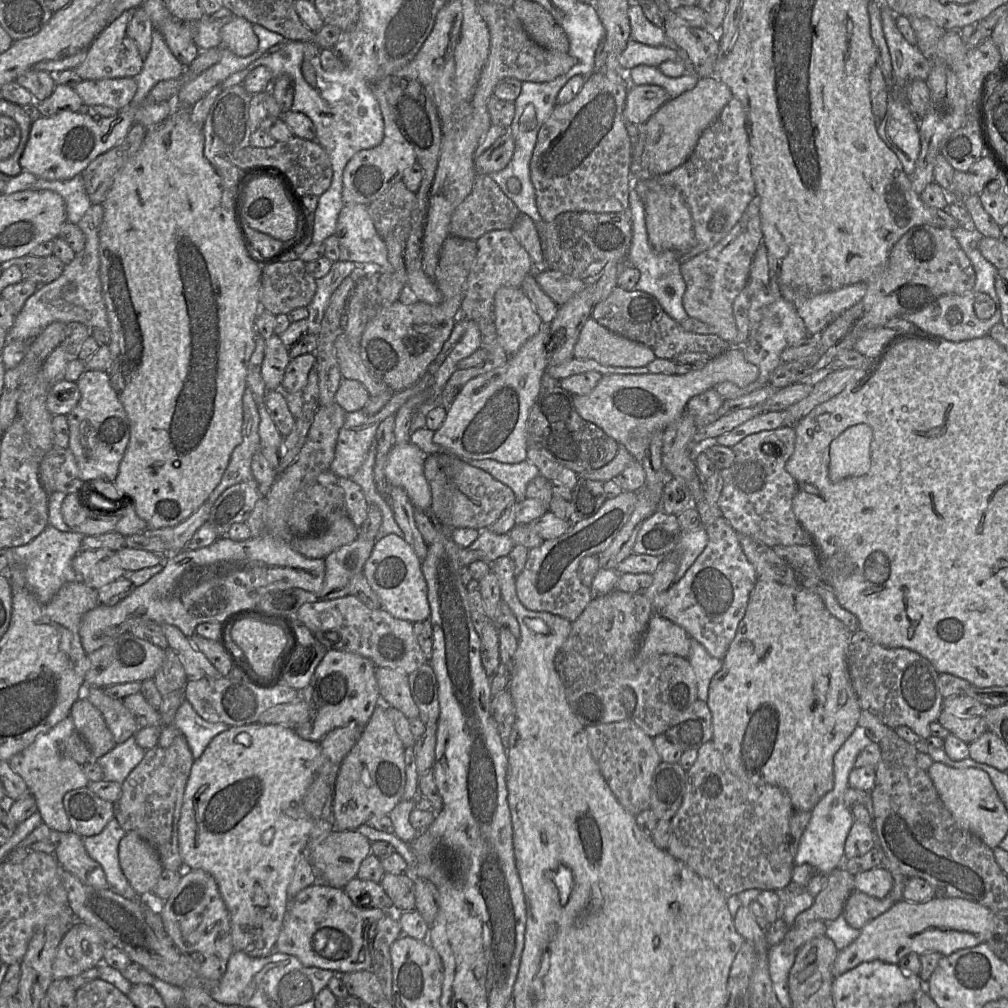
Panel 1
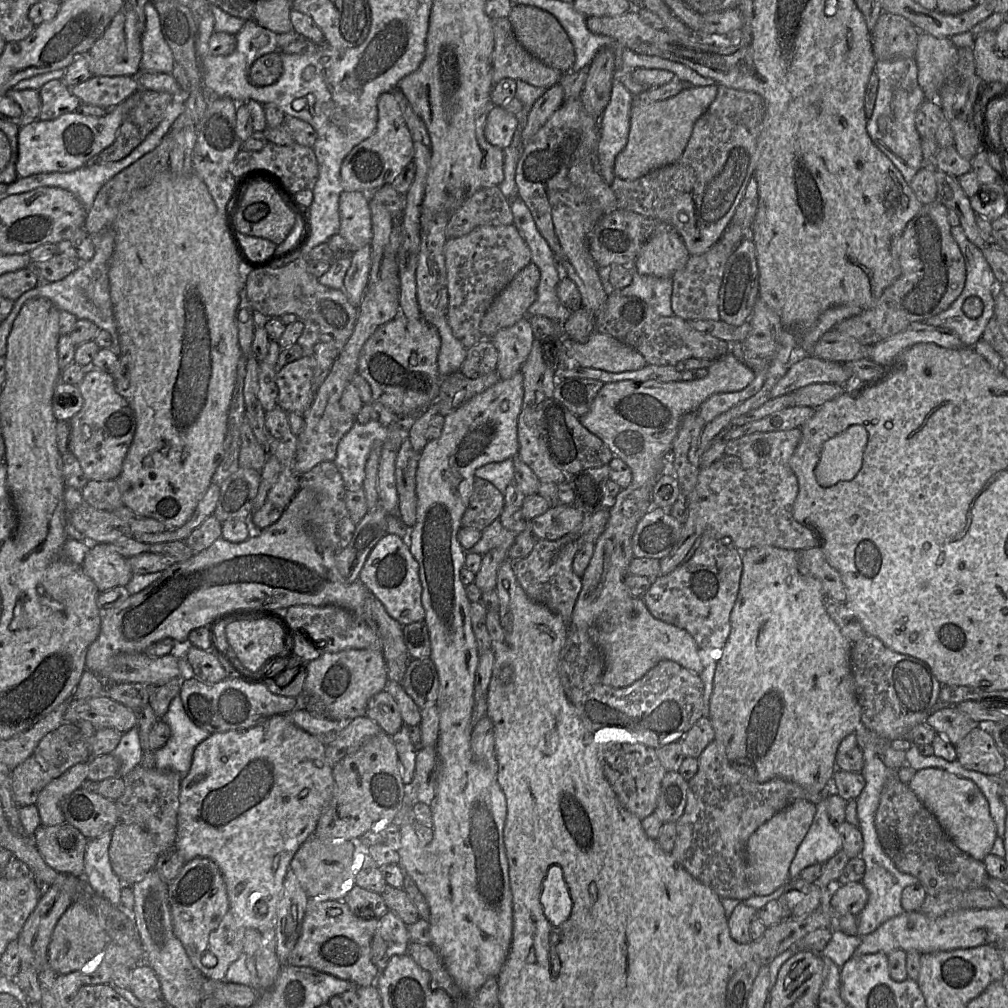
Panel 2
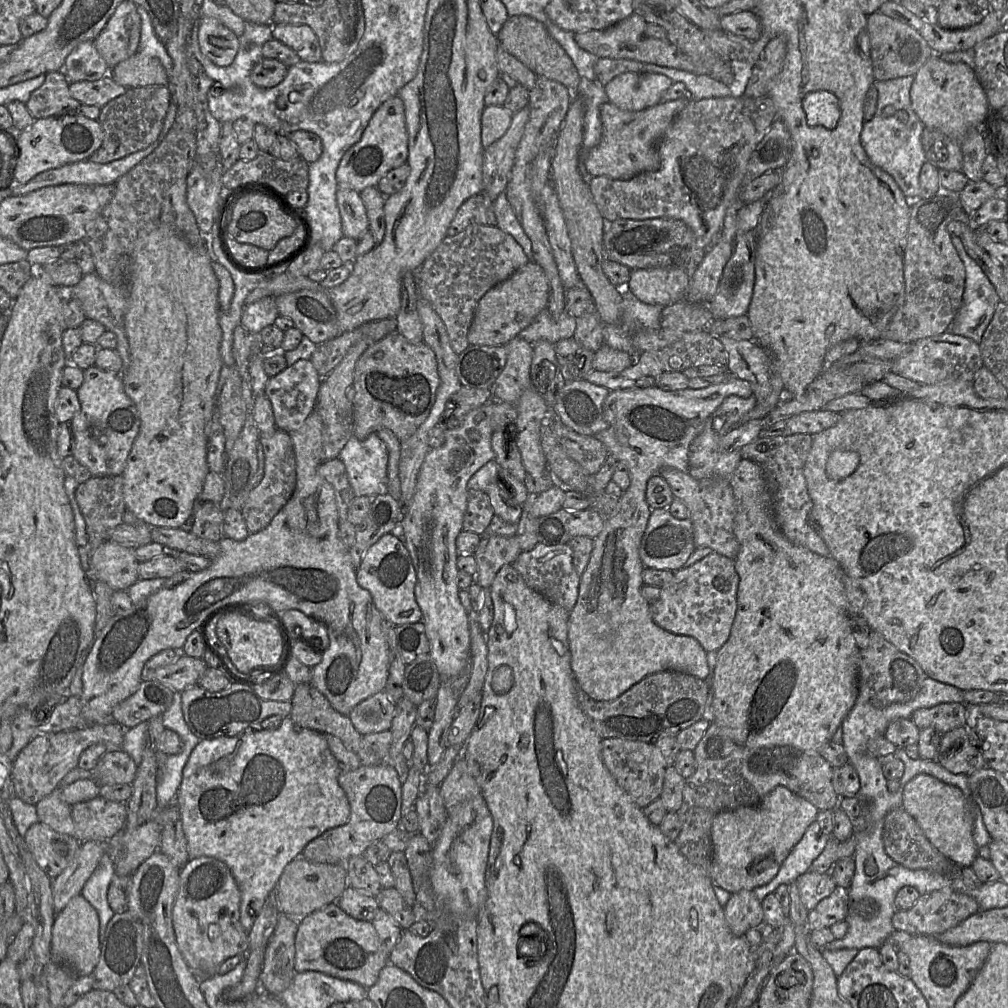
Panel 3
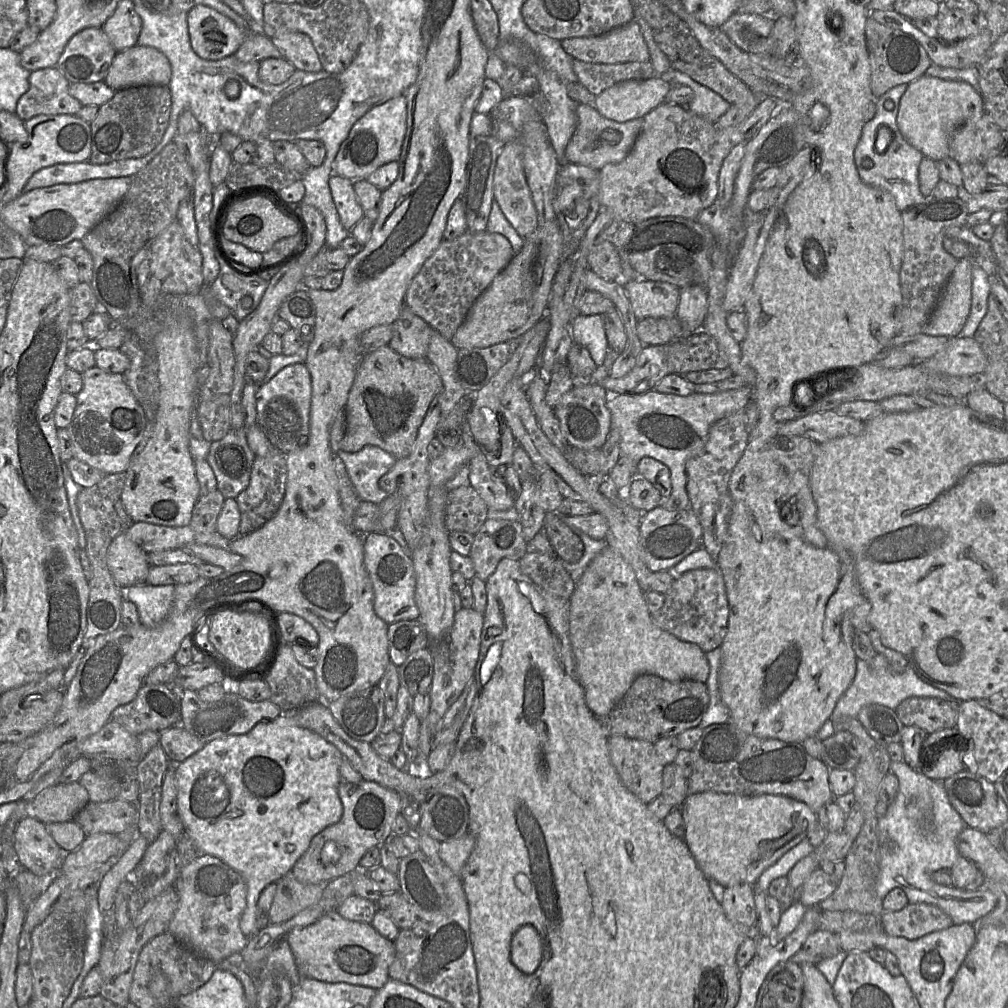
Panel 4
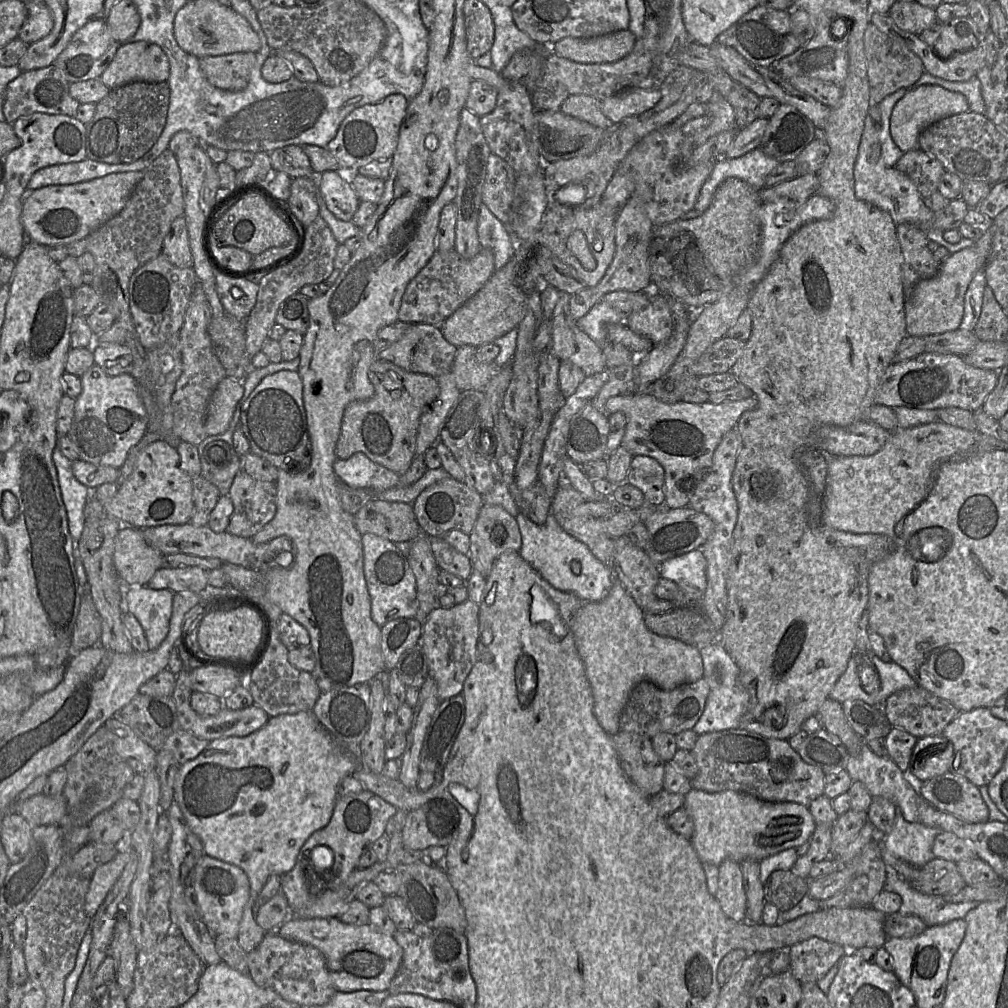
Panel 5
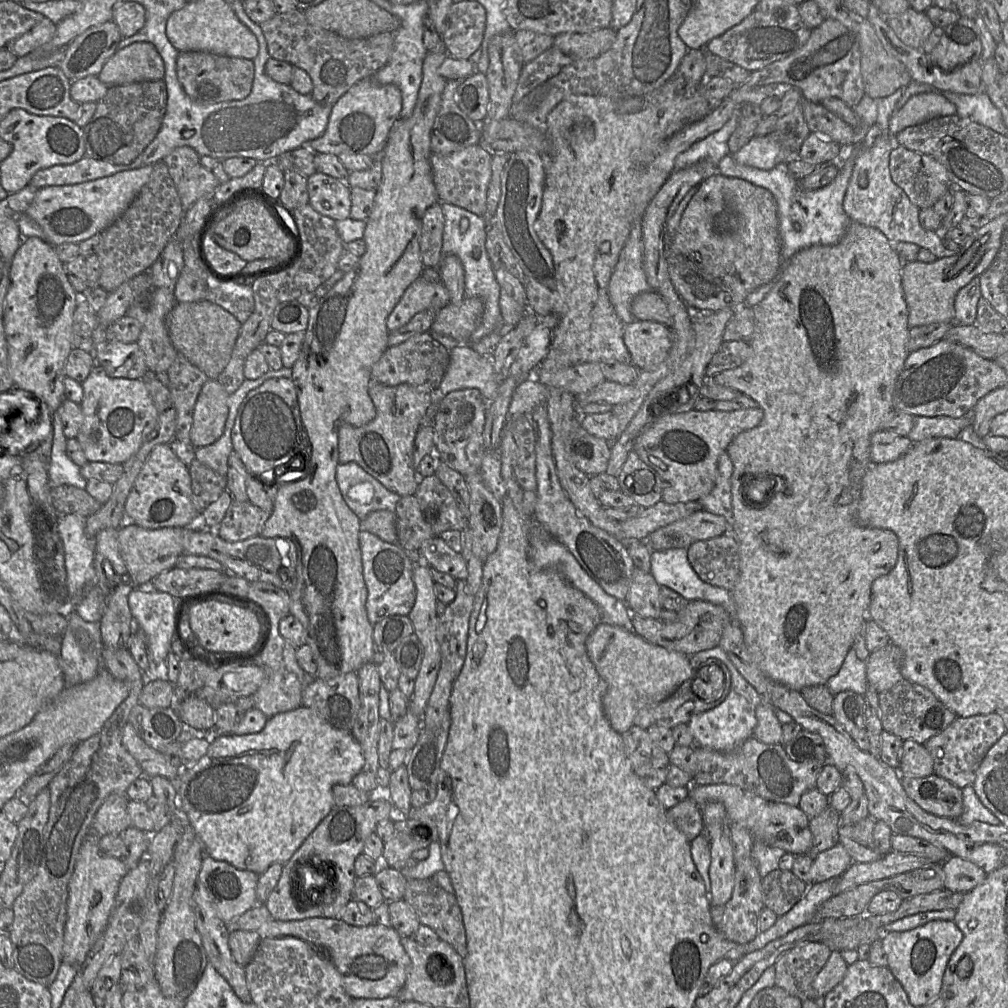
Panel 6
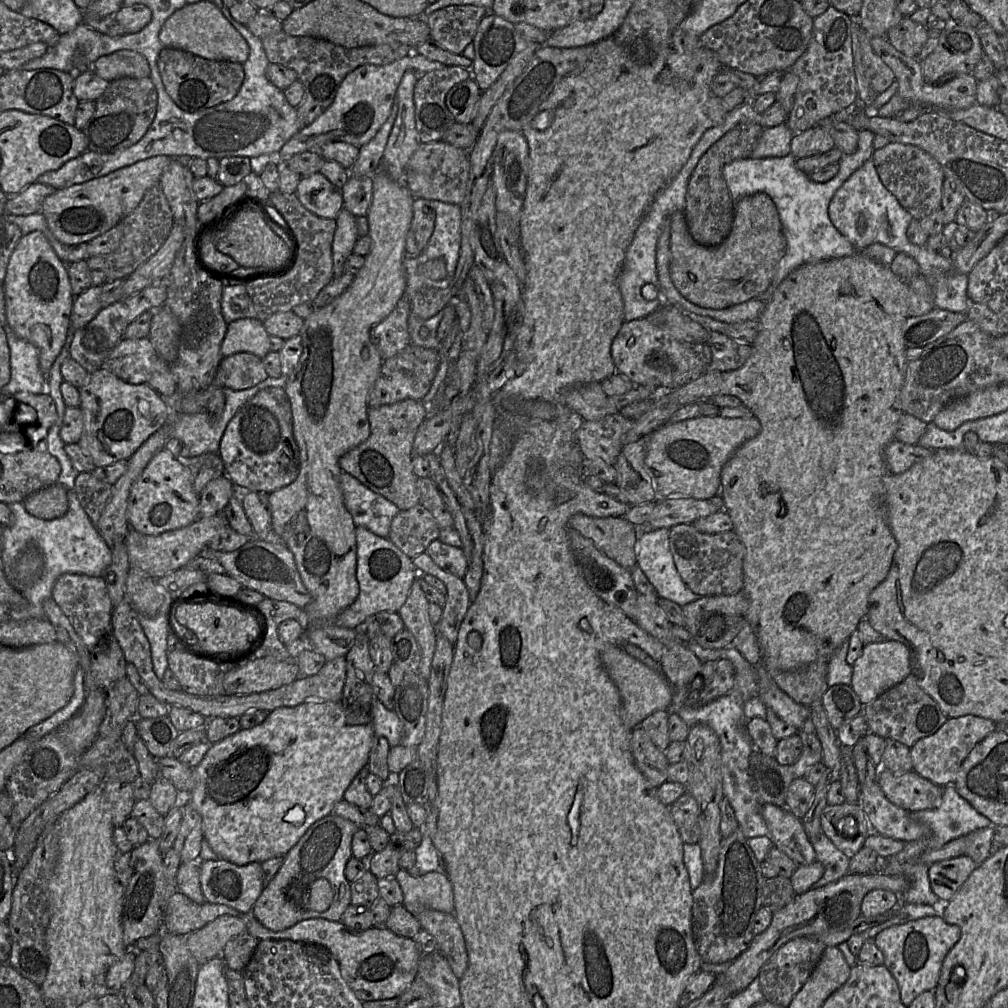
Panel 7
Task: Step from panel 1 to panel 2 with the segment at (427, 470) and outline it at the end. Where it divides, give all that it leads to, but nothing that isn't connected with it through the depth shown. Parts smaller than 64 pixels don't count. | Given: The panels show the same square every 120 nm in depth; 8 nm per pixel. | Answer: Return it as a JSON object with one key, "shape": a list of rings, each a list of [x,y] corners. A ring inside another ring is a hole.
{"shape":[[[475,477],[469,505],[461,519],[462,527],[481,532],[499,519],[504,503],[504,495],[491,482]]]}

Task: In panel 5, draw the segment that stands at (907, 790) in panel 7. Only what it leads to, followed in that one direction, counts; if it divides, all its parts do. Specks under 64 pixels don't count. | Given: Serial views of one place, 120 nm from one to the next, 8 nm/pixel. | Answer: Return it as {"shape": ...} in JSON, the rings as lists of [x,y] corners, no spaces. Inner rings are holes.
{"shape":[[[947,772],[919,783],[917,789],[922,798],[935,808],[964,822],[989,820],[989,809],[979,787],[959,774]]]}

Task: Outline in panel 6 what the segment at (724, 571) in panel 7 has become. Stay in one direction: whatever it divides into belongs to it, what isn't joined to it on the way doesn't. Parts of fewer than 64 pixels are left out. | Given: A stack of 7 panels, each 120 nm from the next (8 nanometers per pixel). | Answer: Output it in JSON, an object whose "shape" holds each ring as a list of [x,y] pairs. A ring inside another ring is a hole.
{"shape":[[[733,533],[692,543],[687,548],[687,558],[703,582],[733,590],[740,568],[739,546]]]}

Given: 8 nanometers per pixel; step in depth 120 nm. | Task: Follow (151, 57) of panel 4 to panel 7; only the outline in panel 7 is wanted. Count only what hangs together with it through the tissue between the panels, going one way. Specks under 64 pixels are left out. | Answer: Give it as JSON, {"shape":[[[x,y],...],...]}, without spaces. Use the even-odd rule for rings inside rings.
{"shape":[[[129,49],[99,57],[90,69],[108,82],[123,77],[147,78],[150,76],[147,59],[142,54]]]}

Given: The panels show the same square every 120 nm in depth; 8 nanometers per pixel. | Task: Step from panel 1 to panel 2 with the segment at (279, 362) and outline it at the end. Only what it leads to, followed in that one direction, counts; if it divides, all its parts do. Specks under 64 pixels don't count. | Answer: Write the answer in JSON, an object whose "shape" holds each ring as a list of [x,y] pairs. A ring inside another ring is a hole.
{"shape":[[[270,340],[268,353],[259,363],[258,399],[264,410],[270,411],[277,405],[278,386],[276,384],[277,361],[282,348],[278,341]]]}

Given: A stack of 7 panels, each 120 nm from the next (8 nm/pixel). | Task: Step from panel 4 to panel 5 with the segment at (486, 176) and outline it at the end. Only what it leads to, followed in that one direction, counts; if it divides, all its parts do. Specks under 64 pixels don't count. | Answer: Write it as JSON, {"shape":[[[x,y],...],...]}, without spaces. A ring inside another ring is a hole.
{"shape":[[[466,108],[460,113],[455,148],[458,162],[458,190],[452,202],[457,214],[454,250],[463,258],[470,259],[481,250],[478,218],[482,205],[482,189],[487,174],[487,161],[492,153],[482,132],[480,117]]]}

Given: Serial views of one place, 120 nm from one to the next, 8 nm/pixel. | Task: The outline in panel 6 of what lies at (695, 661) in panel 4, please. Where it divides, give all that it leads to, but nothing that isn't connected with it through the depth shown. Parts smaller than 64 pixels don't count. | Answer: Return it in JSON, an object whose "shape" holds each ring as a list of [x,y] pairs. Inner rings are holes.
{"shape":[[[599,623],[586,639],[590,660],[605,683],[602,698],[604,714],[618,733],[627,731],[638,711],[668,698],[694,671],[690,656],[652,644],[633,630]]]}

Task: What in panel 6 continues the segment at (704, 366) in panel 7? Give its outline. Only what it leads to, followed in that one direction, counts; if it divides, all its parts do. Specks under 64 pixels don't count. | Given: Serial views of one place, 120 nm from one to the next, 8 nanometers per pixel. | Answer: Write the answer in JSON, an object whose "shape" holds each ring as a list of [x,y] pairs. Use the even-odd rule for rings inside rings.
{"shape":[[[636,320],[625,325],[624,343],[631,363],[639,370],[648,370],[663,363],[672,347],[672,330],[664,324]]]}

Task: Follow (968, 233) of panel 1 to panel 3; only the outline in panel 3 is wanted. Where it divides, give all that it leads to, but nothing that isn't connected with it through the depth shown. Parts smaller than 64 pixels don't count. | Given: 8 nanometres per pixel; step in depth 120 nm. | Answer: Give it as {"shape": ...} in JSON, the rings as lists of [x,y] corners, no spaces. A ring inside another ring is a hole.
{"shape":[[[951,235],[951,241],[964,264],[966,279],[962,305],[948,330],[979,345],[996,309],[990,302],[990,296],[996,291],[982,268],[967,253],[961,237]]]}

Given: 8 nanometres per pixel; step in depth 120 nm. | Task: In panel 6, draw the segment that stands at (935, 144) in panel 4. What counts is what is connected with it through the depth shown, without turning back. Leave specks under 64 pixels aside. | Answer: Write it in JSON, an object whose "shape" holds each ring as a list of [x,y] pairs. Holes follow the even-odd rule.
{"shape":[[[920,93],[912,96],[895,112],[889,122],[892,139],[907,127],[922,124],[936,117],[956,114],[954,103],[936,93]]]}

